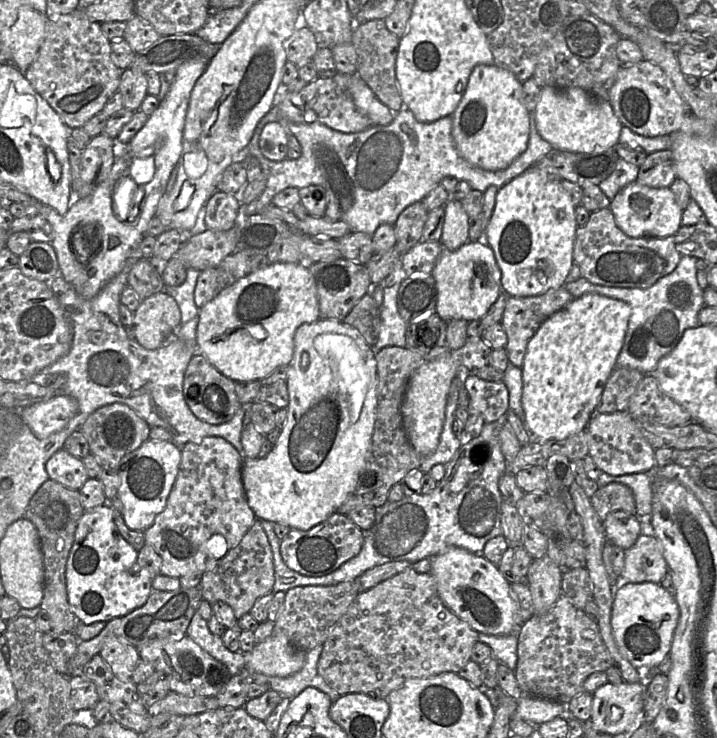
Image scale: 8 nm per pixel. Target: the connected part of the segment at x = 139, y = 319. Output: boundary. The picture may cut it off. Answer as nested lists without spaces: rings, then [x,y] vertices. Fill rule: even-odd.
[[[160,292],[143,300],[134,312],[134,340],[147,350],[160,348],[181,325],[175,299]]]

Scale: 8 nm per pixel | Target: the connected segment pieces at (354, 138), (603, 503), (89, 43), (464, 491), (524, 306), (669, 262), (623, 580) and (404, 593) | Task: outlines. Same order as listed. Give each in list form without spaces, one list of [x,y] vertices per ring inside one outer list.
[[[277,106],[259,121],[254,134],[247,145],[248,152],[258,158],[267,182],[261,195],[251,203],[242,205],[241,216],[260,213],[272,204],[273,197],[282,190],[309,185],[324,187],[325,178],[319,164],[321,151],[333,151],[341,160],[355,188],[354,201],[343,215],[351,232],[363,232],[372,237],[382,224],[394,225],[400,213],[413,203],[423,199],[436,188],[440,181],[448,176],[458,181],[466,181],[473,190],[485,192],[490,186],[501,188],[514,178],[523,174],[539,159],[548,156],[554,147],[538,133],[534,113],[530,116],[530,134],[527,149],[506,169],[489,171],[467,162],[456,149],[452,137],[453,120],[446,116],[431,123],[421,123],[413,113],[404,108],[395,113],[394,119],[387,125],[373,125],[356,133],[343,133],[320,123],[297,124],[284,122],[288,134],[293,134],[301,145],[301,156],[295,160],[287,157],[280,162],[266,159],[259,149],[259,139],[267,123],[282,121]]]
[[[613,482],[599,487],[590,497],[590,502],[601,521],[609,513],[616,510],[636,515],[636,505],[632,490],[620,483]]]
[[[83,6],[74,10],[73,12],[65,15],[61,15],[57,20],[48,21],[46,25],[45,36],[41,44],[40,50],[24,74],[26,79],[30,82],[31,86],[38,92],[49,105],[58,113],[63,123],[68,129],[82,128],[82,126],[91,119],[94,115],[101,112],[108,99],[118,91],[120,76],[122,71],[115,65],[112,58],[111,42],[105,37],[101,30],[101,24],[89,19],[83,12]]]
[[[463,371],[452,381],[447,396],[445,421],[436,449],[423,459],[420,470],[429,473],[436,464],[445,465],[445,475],[435,489],[427,494],[405,496],[399,501],[386,502],[375,508],[375,522],[364,531],[364,543],[355,557],[342,564],[335,571],[324,576],[310,577],[290,569],[283,561],[281,539],[275,534],[273,525],[264,519],[257,519],[270,543],[275,583],[273,593],[307,585],[336,585],[356,580],[365,571],[388,562],[408,561],[411,564],[424,558],[431,558],[446,549],[463,548],[482,555],[485,544],[492,538],[501,536],[501,504],[499,480],[507,471],[507,463],[500,449],[499,432],[507,420],[501,417],[495,422],[485,423],[479,436],[464,440],[463,443],[453,432],[458,396],[463,386]]]
[[[564,286],[555,290],[548,290],[541,295],[508,297],[500,323],[507,334],[507,343],[504,349],[507,352],[510,364],[517,367],[522,366],[527,344],[541,324],[551,315],[562,310],[574,298]]]
[[[609,208],[590,214],[585,226],[578,227],[573,248],[573,260],[583,278],[603,286],[645,289],[671,273],[682,255],[675,247],[674,236],[640,237],[627,236],[616,224]]]
[[[640,535],[636,542],[625,550],[625,558],[621,575],[615,581],[615,590],[627,583],[652,582],[660,584],[668,572],[663,547],[655,536]]]
[[[408,567],[358,594],[322,644],[317,670],[340,696],[363,693],[374,698],[386,698],[407,679],[444,672],[458,673],[470,661],[473,646],[478,642],[478,635],[478,632],[444,605],[431,573],[420,573]]]

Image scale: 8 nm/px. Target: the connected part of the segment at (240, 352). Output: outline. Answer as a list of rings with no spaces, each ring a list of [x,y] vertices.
[[[269,264],[222,289],[199,309],[198,352],[234,382],[260,381],[290,363],[296,329],[320,318],[316,283],[308,264]]]

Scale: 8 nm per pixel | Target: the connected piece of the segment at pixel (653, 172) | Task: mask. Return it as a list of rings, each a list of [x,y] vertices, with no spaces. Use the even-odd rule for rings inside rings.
[[[666,149],[648,154],[639,166],[637,181],[652,188],[669,188],[676,178],[673,153]]]

